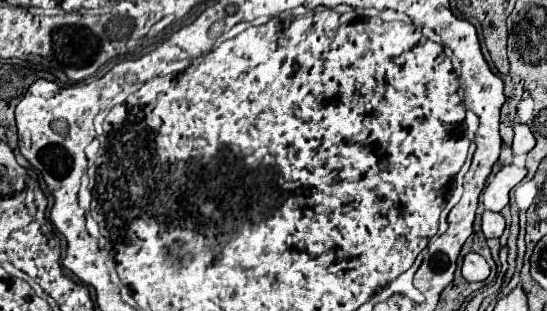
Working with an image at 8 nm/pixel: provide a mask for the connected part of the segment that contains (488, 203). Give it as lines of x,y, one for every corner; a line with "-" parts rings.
515,164
503,166
489,182
483,192
483,206
493,212
501,212
509,204
509,192
527,176
527,168
519,168

